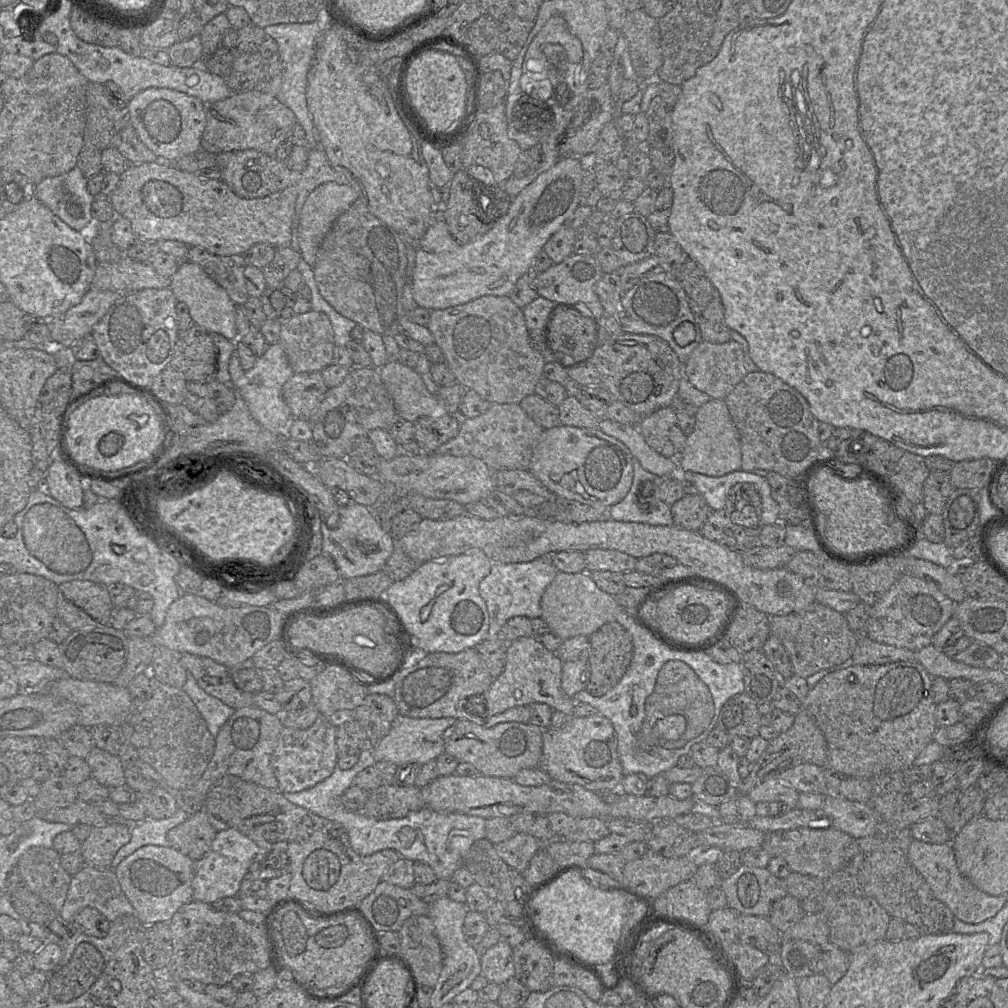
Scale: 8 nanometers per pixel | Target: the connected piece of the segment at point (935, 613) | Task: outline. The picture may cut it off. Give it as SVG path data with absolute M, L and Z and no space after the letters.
M901 575L869 607L867 637L880 643L918 651L932 643L933 636L954 615L954 606L955 603L934 583L912 575Z

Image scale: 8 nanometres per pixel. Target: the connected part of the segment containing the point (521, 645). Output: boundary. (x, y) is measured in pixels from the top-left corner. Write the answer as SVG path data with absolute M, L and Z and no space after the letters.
M536 636L520 637L511 641L506 646L504 669L483 694L481 701L484 707L478 707L475 716L488 717L516 706L545 703L553 710L572 717L576 702L561 687L562 663L556 652L549 651Z

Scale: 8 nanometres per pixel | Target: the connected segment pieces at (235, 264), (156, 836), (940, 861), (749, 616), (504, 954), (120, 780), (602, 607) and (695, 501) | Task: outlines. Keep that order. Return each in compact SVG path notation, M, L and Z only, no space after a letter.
M190 247L187 261L200 265L226 290L236 306L243 307L250 298L244 277L247 264L242 255L219 256L199 247Z
M178 808L176 813L169 818L159 820L145 818L140 823L132 825L130 841L118 850L110 868L115 870L122 860L143 846L169 847L168 831L183 823L188 816L184 809Z
M912 839L907 852L909 862L923 876L937 900L944 903L953 915L969 924L979 924L994 917L1006 904L1007 896L991 896L975 887L958 869L951 843L932 844Z
M742 603L725 640L741 652L747 652L761 650L770 634L770 616Z
M500 940L493 947L481 952L481 973L489 982L499 985L515 977L513 947Z
M94 747L85 760L91 770L91 777L105 787L112 789L126 784L125 767L118 756Z
M558 571L546 587L540 606L541 618L547 623L550 632L562 640L578 635L589 636L603 624L615 621L617 609L622 608L614 596L598 588L587 571L577 573Z
M700 494L684 495L670 506L673 524L681 528L699 531L712 509Z

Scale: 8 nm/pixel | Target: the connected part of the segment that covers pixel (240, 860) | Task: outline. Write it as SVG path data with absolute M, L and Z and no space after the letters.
M233 828L217 832L210 851L195 861L193 900L213 904L222 898L238 896L241 881L249 873L250 864L260 851L256 843Z

